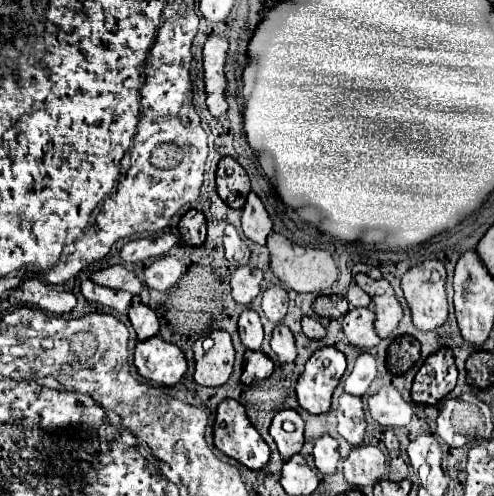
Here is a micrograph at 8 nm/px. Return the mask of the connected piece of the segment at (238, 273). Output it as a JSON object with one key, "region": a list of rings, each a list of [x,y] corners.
{"region":[[[240,266],[232,272],[232,298],[238,304],[250,304],[260,294],[260,282],[262,282],[262,270],[252,266]]]}

